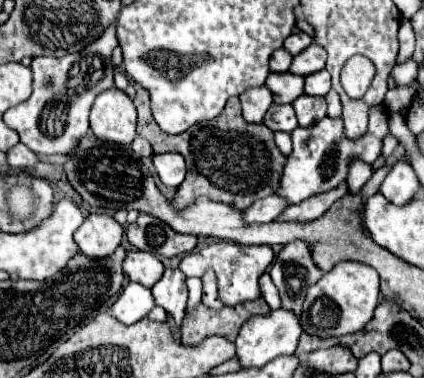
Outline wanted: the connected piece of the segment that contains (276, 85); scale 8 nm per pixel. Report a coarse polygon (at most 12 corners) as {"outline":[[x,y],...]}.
{"outline":[[269,73],[265,81],[275,103],[303,95],[303,77]]}

